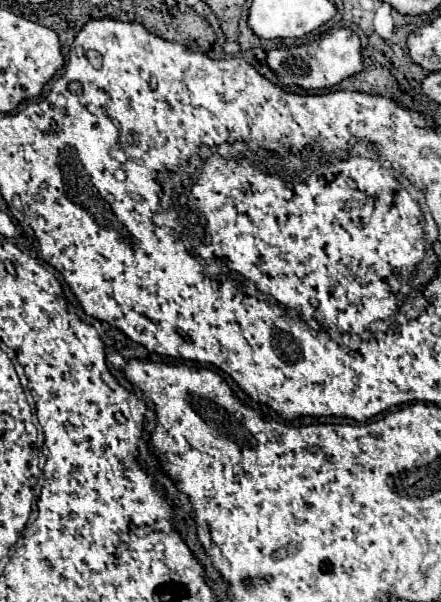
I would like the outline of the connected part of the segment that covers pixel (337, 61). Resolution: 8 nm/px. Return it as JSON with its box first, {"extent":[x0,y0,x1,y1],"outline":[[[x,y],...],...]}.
{"extent":[267,28,363,90],"outline":[[[337,28],[329,34],[321,36],[313,44],[305,46],[291,46],[281,50],[271,50],[267,54],[267,66],[271,72],[279,78],[281,86],[299,86],[303,90],[325,90],[331,88],[351,74],[363,70],[363,58],[361,58],[361,42],[357,34],[351,28]]]}

